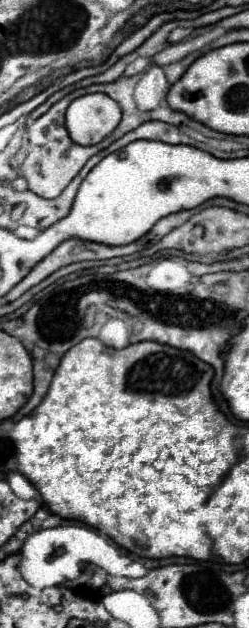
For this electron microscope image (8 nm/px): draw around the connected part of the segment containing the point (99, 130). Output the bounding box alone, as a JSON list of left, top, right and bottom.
[81,93,121,145]

